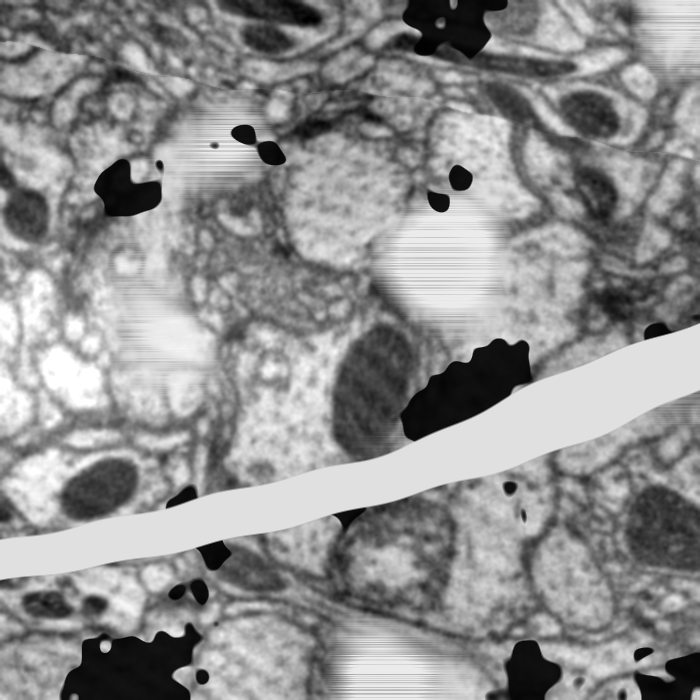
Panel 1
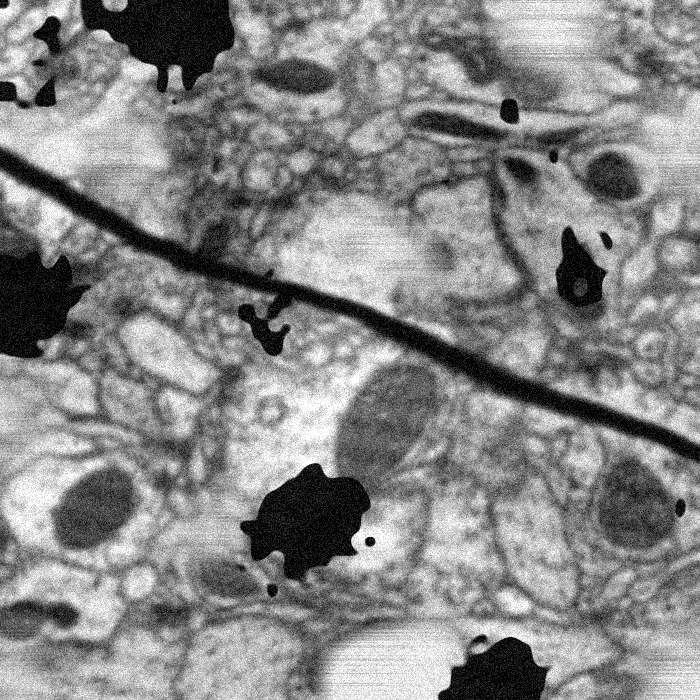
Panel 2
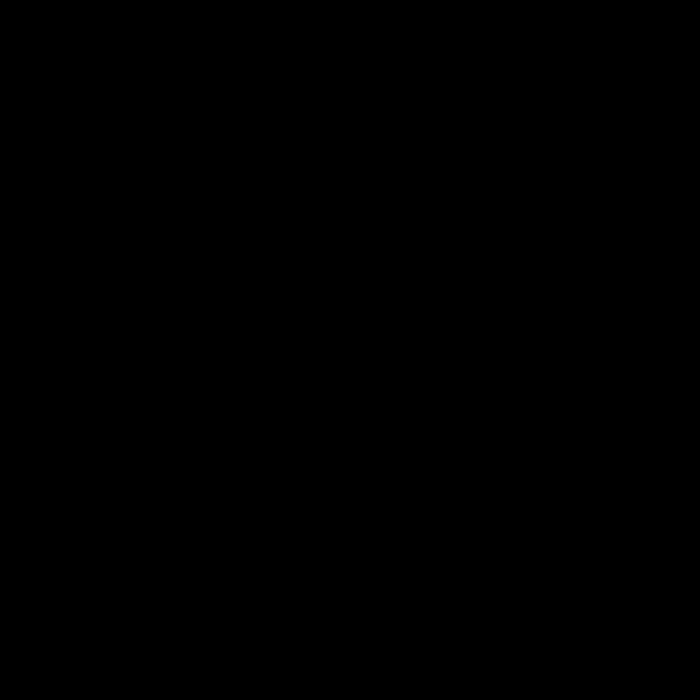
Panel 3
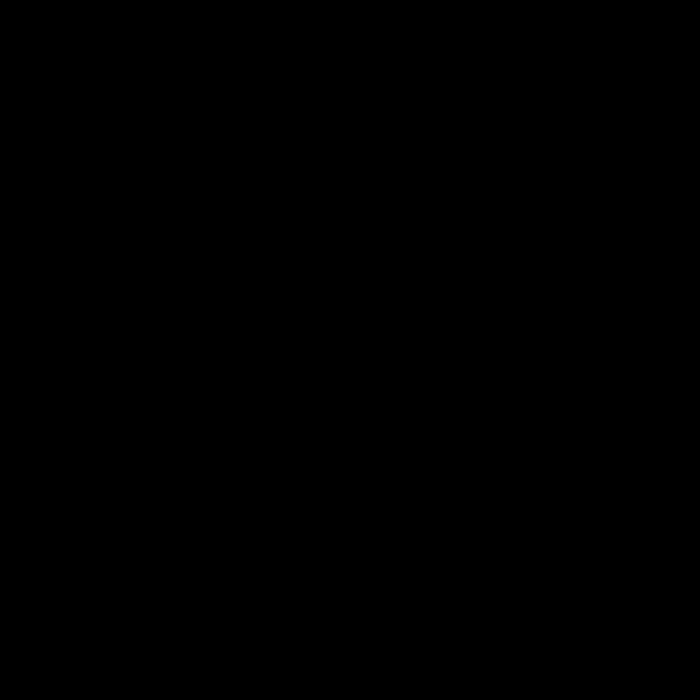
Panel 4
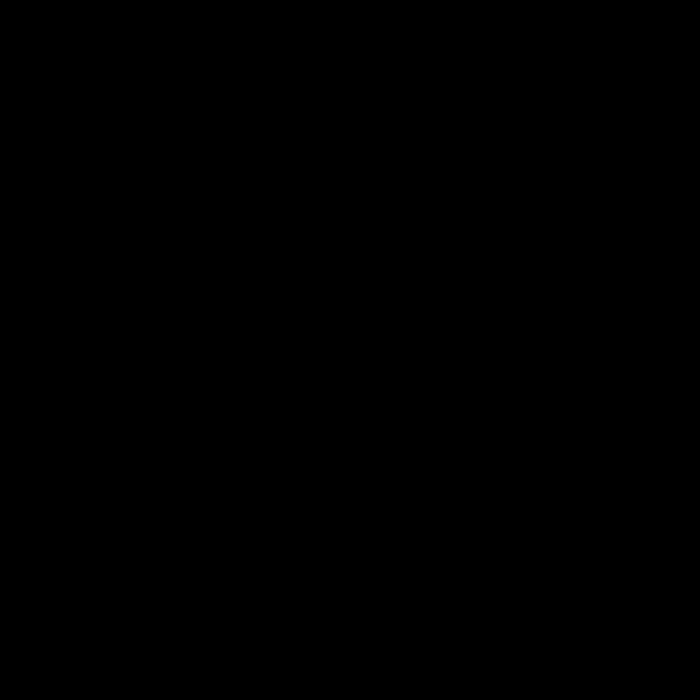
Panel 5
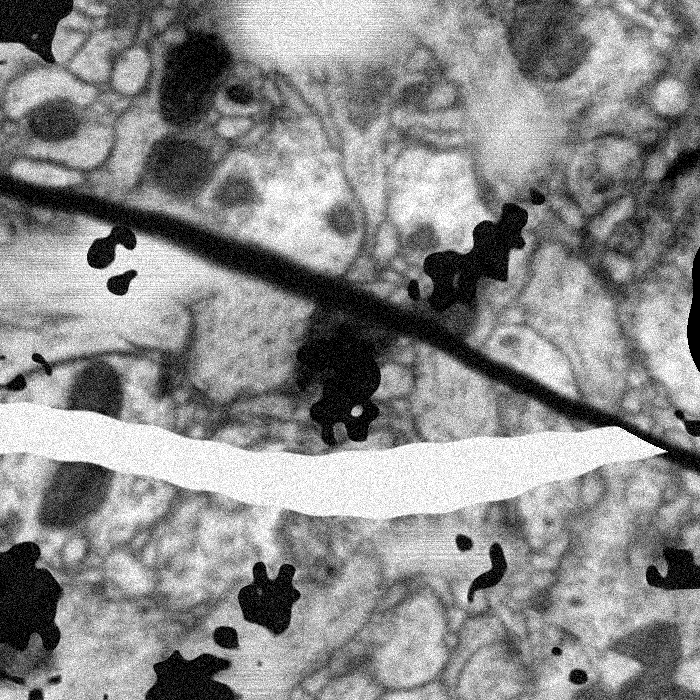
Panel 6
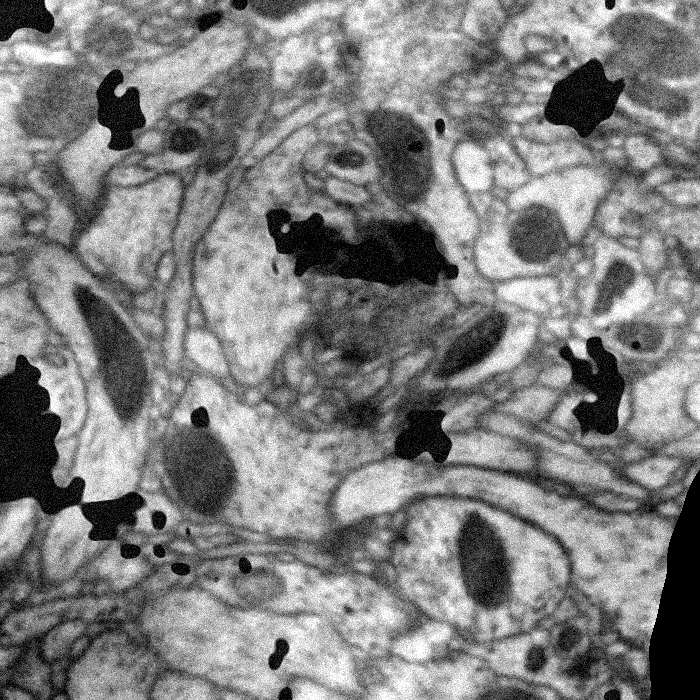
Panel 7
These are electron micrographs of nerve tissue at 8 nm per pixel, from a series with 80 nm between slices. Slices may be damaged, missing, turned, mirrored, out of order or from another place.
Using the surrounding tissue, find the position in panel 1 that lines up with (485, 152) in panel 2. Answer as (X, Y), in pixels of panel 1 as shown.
(465, 73)

